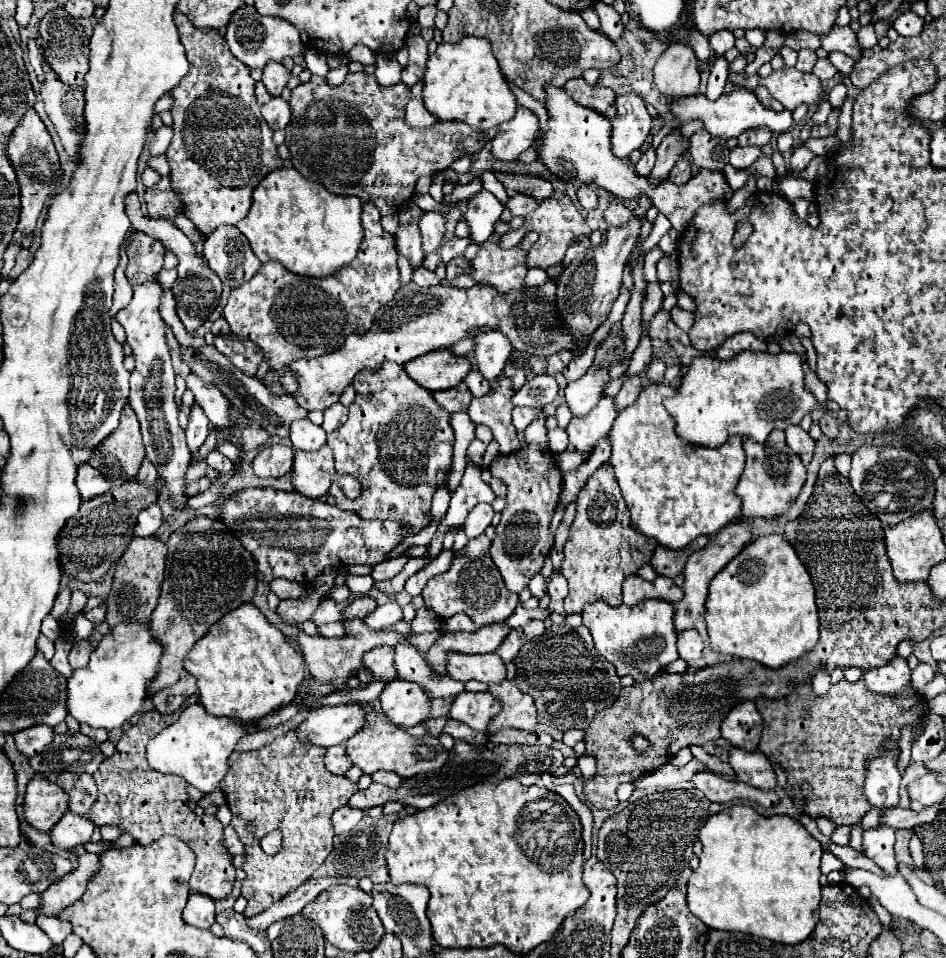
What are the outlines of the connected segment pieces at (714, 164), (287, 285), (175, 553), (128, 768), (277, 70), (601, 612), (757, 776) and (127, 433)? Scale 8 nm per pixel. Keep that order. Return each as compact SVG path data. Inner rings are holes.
M698 130L692 134L692 146L690 146L690 156L694 166L698 168L712 168L712 170L722 170L724 164L728 164L728 146L724 138L712 136L710 132Z
M364 204L362 228L364 240L356 258L332 278L302 278L288 272L280 262L266 262L248 284L230 292L224 308L230 330L260 346L270 360L270 368L282 374L288 392L296 390L294 378L284 372L288 362L328 354L340 348L352 332L368 332L374 320L372 312L388 304L388 296L394 296L400 288L396 242L392 234L382 230L380 214L372 204Z
M196 516L168 538L166 572L160 586L158 606L152 612L150 628L164 644L160 672L152 682L152 692L176 684L184 674L184 656L224 614L250 602L256 594L256 560L242 546L236 532L224 520Z
M158 710L142 712L140 720L130 726L116 744L116 752L106 758L94 772L98 798L90 808L90 818L96 826L112 824L122 828L140 845L148 845L164 834L172 834L188 844L196 854L196 868L190 878L190 890L210 896L212 900L226 898L236 882L236 868L232 854L224 846L224 826L216 816L196 816L188 804L186 780L172 774L160 774L148 766L146 744L166 726L176 722L180 710L174 714L160 714Z
M268 62L264 66L264 74L262 74L262 82L266 86L266 90L272 96L280 96L280 92L286 88L288 80L290 80L292 72L288 68L284 68L284 64L280 62Z
M644 600L636 606L620 604L616 608L598 602L584 606L584 626L590 630L598 652L616 666L618 676L630 674L636 682L654 678L662 668L678 658L676 632L672 624L674 604L666 600Z
M742 748L730 750L730 766L736 772L736 778L744 784L750 784L760 790L774 790L776 788L776 774L772 770L770 760L760 750L748 752Z
M124 406L120 426L112 432L100 446L96 446L96 456L90 456L90 464L110 482L132 480L146 456L140 424L132 408Z

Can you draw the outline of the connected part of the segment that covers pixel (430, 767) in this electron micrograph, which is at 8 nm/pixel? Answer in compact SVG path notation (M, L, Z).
M364 704L368 710L368 722L364 726L364 732L358 732L346 742L348 758L358 766L364 774L374 774L376 770L388 770L396 772L402 778L410 778L422 772L434 772L440 770L448 762L448 750L440 744L438 738L432 734L426 734L422 738L406 734L402 728L398 728L392 722L386 722L386 718L380 712L374 712L368 704Z

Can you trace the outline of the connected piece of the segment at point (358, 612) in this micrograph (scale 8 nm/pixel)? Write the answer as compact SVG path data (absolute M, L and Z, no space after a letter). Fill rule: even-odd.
M358 596L343 611L342 619L346 618L364 618L366 614L374 612L376 608L376 600L372 600L370 596Z

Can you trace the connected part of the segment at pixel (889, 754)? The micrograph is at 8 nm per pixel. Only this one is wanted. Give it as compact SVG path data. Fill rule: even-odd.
M888 736L880 742L880 756L872 758L866 764L866 778L862 792L866 800L878 808L890 808L898 804L898 788L900 788L900 772L898 772L900 748L898 742Z

